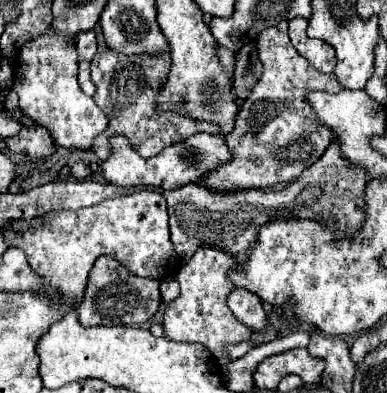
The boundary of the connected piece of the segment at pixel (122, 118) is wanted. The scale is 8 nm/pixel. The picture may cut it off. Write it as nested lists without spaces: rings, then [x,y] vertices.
[[[111,50],[95,54],[95,58],[91,60],[91,80],[97,86],[93,100],[109,120],[105,132],[101,132],[91,144],[91,150],[97,160],[105,160],[109,156],[109,136],[113,134],[123,134],[143,158],[157,156],[169,144],[187,140],[195,132],[219,134],[215,124],[199,124],[195,120],[187,120],[185,116],[179,116],[177,112],[167,112],[167,114],[157,112],[155,96],[163,80],[167,80],[169,66],[171,66],[169,54],[125,56],[121,52],[111,52]]]

